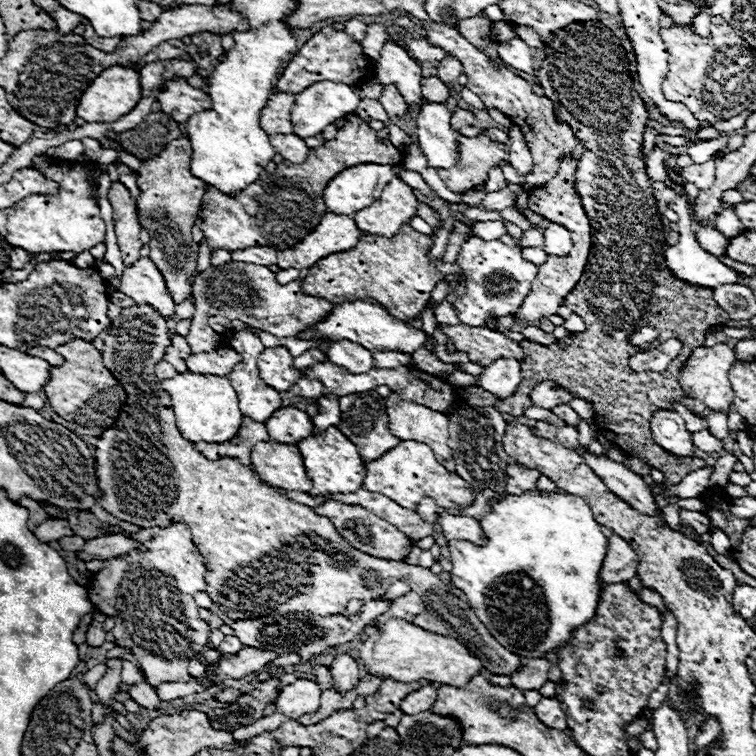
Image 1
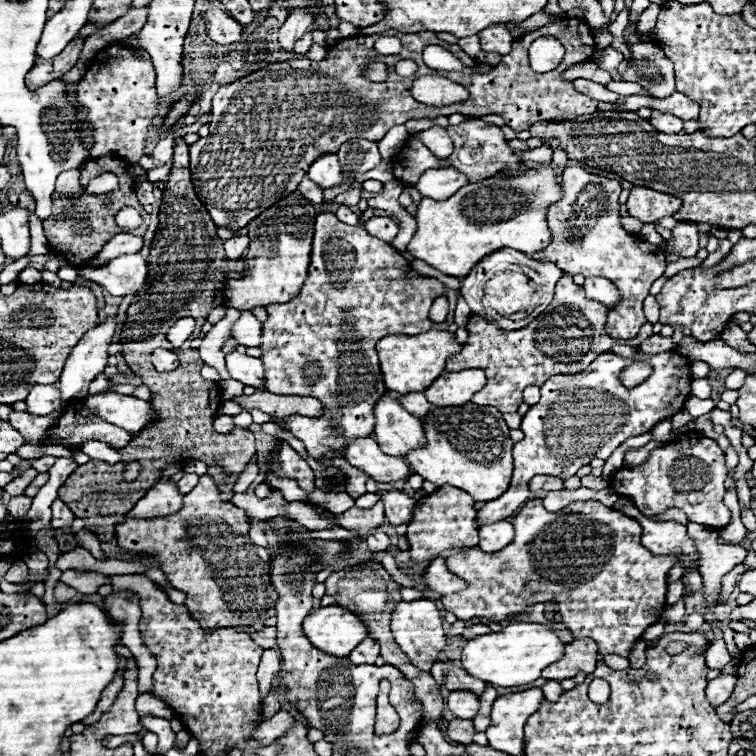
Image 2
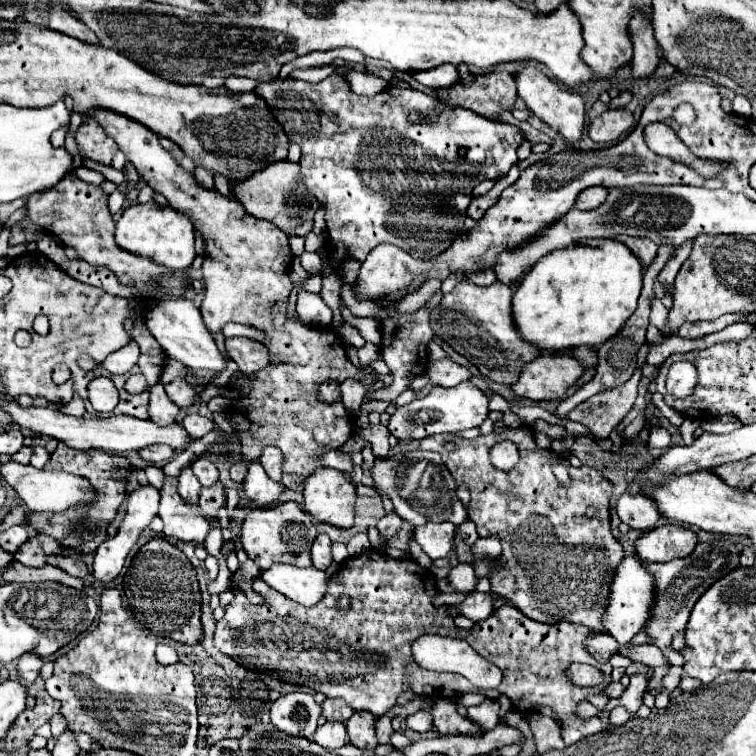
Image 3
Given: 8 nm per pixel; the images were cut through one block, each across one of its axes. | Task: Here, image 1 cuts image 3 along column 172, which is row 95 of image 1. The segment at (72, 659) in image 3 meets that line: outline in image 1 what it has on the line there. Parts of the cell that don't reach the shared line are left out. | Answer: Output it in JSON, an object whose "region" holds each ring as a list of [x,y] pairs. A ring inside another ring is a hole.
{"region":[[[714,16],[712,18],[712,30],[706,38],[698,36],[694,32],[694,26],[692,24],[684,24],[684,26],[672,26],[672,28],[661,28],[661,38],[666,46],[666,49],[670,56],[668,56],[668,66],[670,66],[670,72],[666,76],[666,80],[662,82],[662,92],[666,98],[670,100],[678,100],[682,102],[684,106],[688,106],[688,110],[696,116],[696,120],[700,122],[718,122],[718,120],[728,120],[732,116],[736,116],[738,112],[744,110],[742,104],[738,106],[724,106],[724,104],[708,104],[706,102],[706,88],[704,88],[704,82],[708,78],[708,70],[710,70],[710,64],[714,60],[714,54],[720,52],[720,46],[724,44],[732,44],[730,40],[732,38],[738,38],[734,34],[734,30],[720,18],[720,16]]]}

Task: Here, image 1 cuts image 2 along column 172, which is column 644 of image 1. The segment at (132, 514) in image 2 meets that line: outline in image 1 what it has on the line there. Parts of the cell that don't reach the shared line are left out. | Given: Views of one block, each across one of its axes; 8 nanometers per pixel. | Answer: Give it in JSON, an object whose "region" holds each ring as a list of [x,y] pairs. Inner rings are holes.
{"region":[[[584,448],[584,458],[586,464],[592,464],[592,470],[606,482],[606,486],[618,494],[618,498],[634,506],[634,510],[642,510],[642,514],[654,514],[658,506],[648,484],[638,474],[628,470],[624,464],[610,460],[606,454],[592,454],[588,448]]]}

